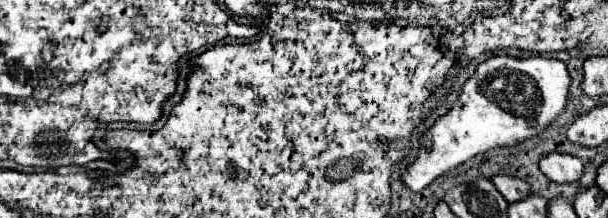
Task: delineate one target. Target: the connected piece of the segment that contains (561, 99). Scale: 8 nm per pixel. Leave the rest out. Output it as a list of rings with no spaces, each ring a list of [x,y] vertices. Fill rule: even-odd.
[[[494,55],[480,65],[460,89],[458,101],[426,133],[420,135],[418,157],[400,173],[402,183],[418,193],[438,175],[462,165],[470,157],[494,147],[514,145],[526,137],[538,135],[556,119],[568,101],[570,75],[562,61],[548,57],[516,59]]]

